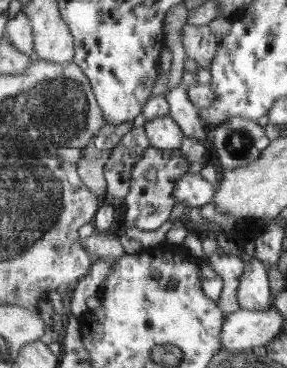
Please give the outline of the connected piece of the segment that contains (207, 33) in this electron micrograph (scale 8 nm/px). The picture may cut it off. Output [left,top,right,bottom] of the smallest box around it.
[181,24,219,69]

